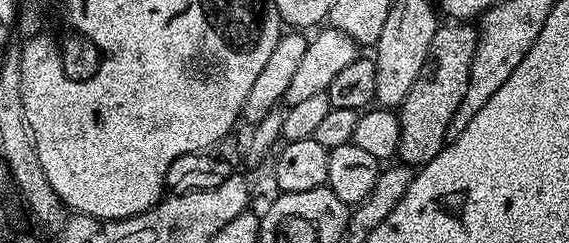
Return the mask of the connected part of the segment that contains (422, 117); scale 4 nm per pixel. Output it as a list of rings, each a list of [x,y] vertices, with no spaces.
[[[443,22],[433,34],[427,64],[417,82],[413,82],[413,90],[397,112],[401,122],[401,142],[397,156],[402,163],[422,166],[433,162],[433,158],[437,158],[447,143],[449,122],[453,122],[453,114],[457,114],[457,106],[461,106],[465,90],[469,90],[471,59],[477,50],[478,41],[478,27],[471,22]]]

